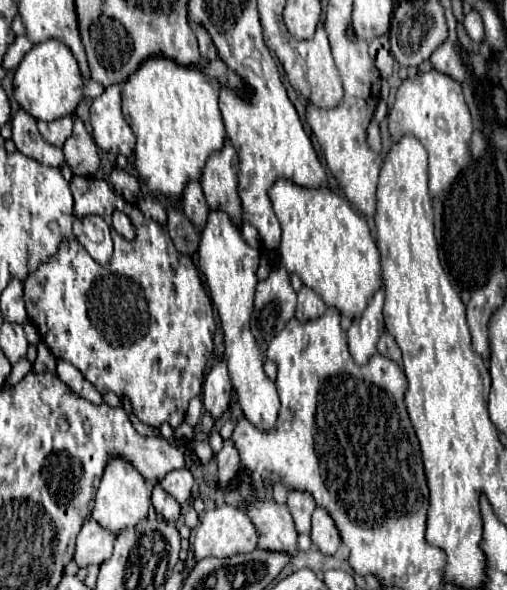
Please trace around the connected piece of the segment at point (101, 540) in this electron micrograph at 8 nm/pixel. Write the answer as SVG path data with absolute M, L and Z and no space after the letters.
M87 519L77 535L77 547L75 547L75 563L79 567L87 565L101 565L107 561L113 553L113 541L115 537L103 529L97 521Z

